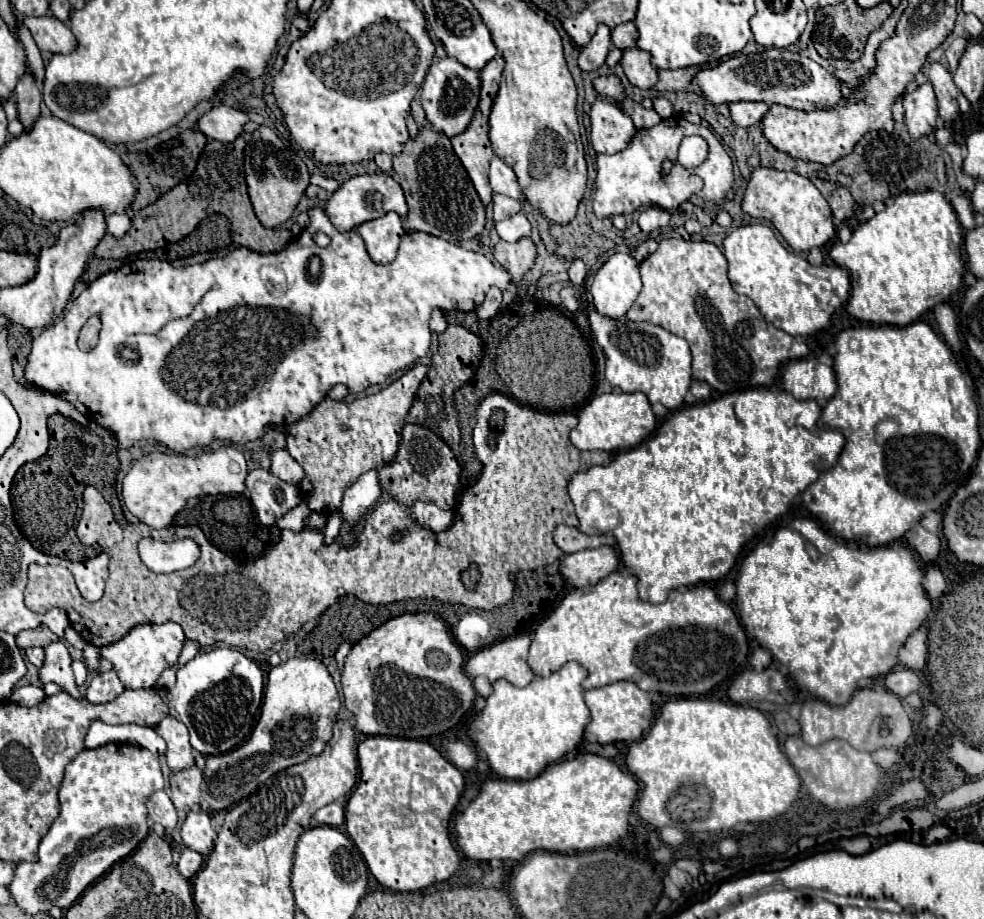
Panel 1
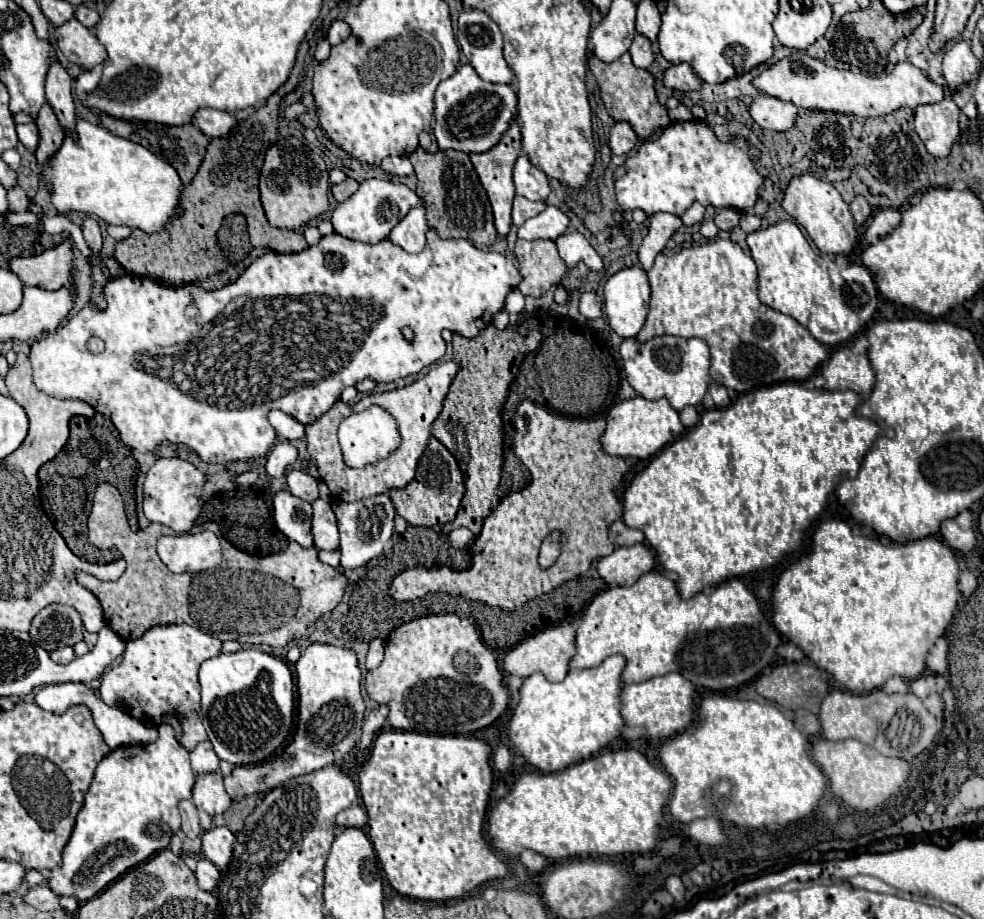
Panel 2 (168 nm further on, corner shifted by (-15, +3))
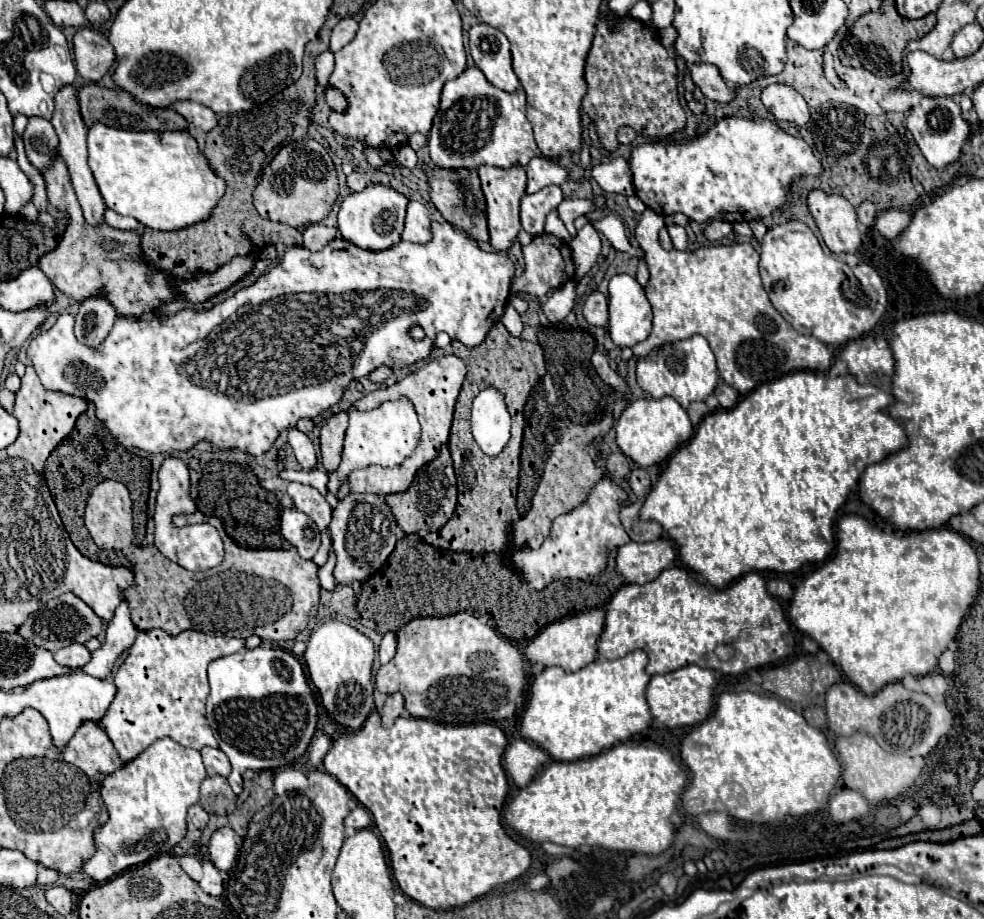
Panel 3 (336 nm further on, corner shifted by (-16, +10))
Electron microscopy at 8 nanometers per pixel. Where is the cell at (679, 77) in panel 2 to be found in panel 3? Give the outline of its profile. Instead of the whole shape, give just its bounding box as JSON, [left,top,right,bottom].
[688,63,734,103]

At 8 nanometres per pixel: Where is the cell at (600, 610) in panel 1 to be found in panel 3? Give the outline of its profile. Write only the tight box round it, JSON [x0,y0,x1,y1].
[598,567,796,675]

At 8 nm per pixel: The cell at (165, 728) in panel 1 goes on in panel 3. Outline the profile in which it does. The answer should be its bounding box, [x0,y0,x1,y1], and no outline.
[200,747,230,775]

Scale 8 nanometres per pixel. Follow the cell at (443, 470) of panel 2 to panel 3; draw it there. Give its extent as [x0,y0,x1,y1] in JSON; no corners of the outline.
[386,445,458,533]

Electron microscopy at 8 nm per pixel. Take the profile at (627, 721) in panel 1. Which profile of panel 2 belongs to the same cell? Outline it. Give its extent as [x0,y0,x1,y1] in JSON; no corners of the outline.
[621,672,695,738]

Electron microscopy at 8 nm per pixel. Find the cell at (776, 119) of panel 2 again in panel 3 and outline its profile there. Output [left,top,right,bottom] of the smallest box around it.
[762,85,810,125]

